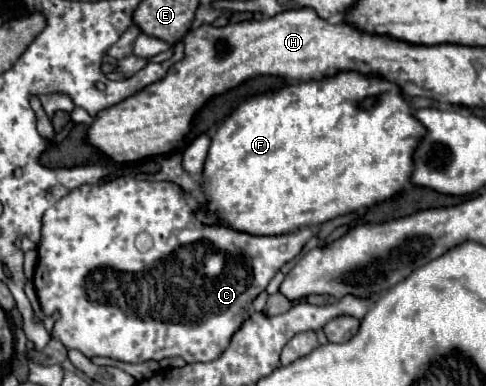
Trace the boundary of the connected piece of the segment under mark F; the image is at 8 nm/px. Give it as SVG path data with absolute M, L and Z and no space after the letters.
M338 71L336 75L324 77L320 81L300 81L296 85L286 85L282 89L250 97L222 123L222 127L212 137L204 165L204 191L208 193L208 213L204 213L202 217L204 221L224 221L224 225L232 225L232 229L244 229L244 233L256 235L288 233L288 229L300 229L300 225L318 227L324 221L356 211L358 207L370 207L374 203L386 201L392 195L400 193L406 185L410 185L410 175L414 169L412 157L424 135L426 129L414 117L410 103L402 95L402 89L398 85L392 85L392 81L384 81L384 77L364 77L364 73L356 71Z

